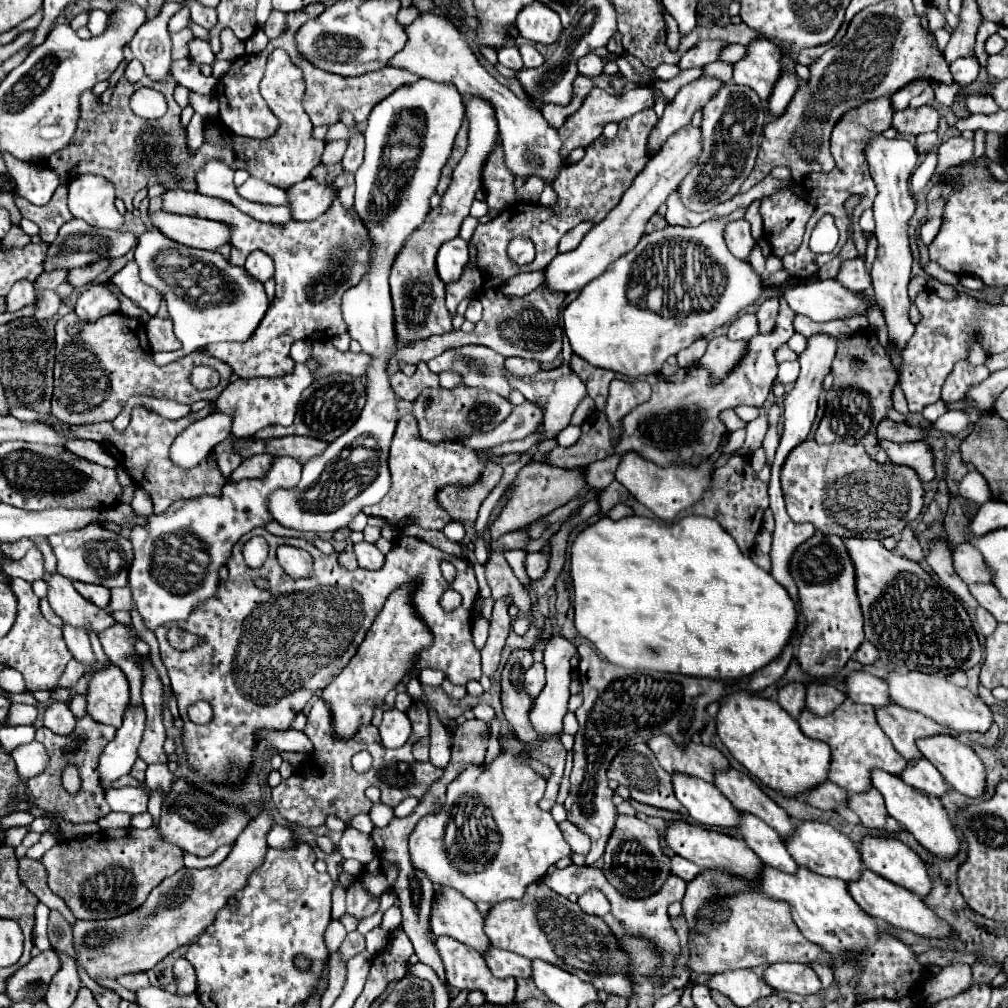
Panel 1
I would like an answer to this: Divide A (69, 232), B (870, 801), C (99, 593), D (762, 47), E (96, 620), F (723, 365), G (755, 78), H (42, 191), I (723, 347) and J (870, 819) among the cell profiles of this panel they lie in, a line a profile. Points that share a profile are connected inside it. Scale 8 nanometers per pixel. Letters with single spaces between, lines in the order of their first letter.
A
B J
C
D G
E
F I
H

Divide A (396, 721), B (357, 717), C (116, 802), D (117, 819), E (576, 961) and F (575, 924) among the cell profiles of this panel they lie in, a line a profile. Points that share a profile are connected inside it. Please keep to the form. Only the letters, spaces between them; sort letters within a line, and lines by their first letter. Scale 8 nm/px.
A
B
C
D
E F

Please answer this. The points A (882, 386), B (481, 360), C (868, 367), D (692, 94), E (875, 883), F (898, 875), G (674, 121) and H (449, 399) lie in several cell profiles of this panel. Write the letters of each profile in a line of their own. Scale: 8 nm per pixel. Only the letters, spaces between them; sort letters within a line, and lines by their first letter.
A C
B
D G
E
F
H

